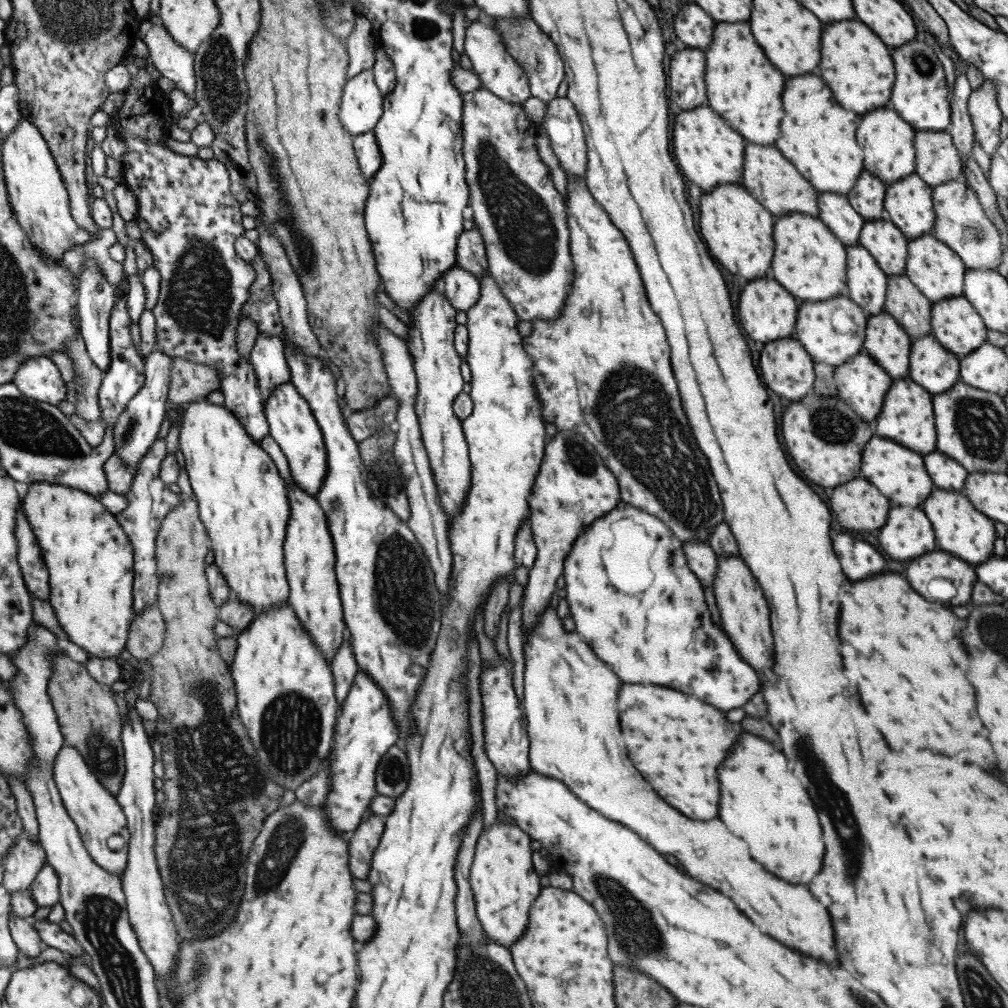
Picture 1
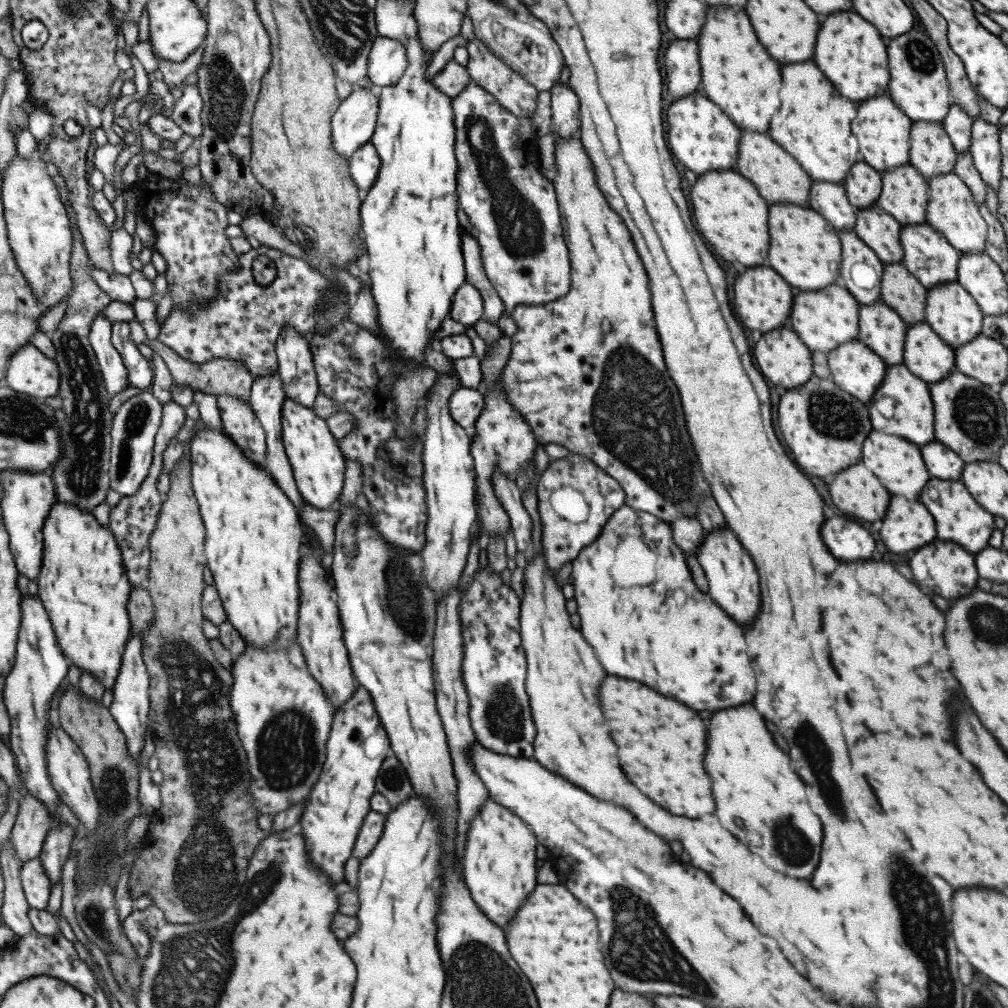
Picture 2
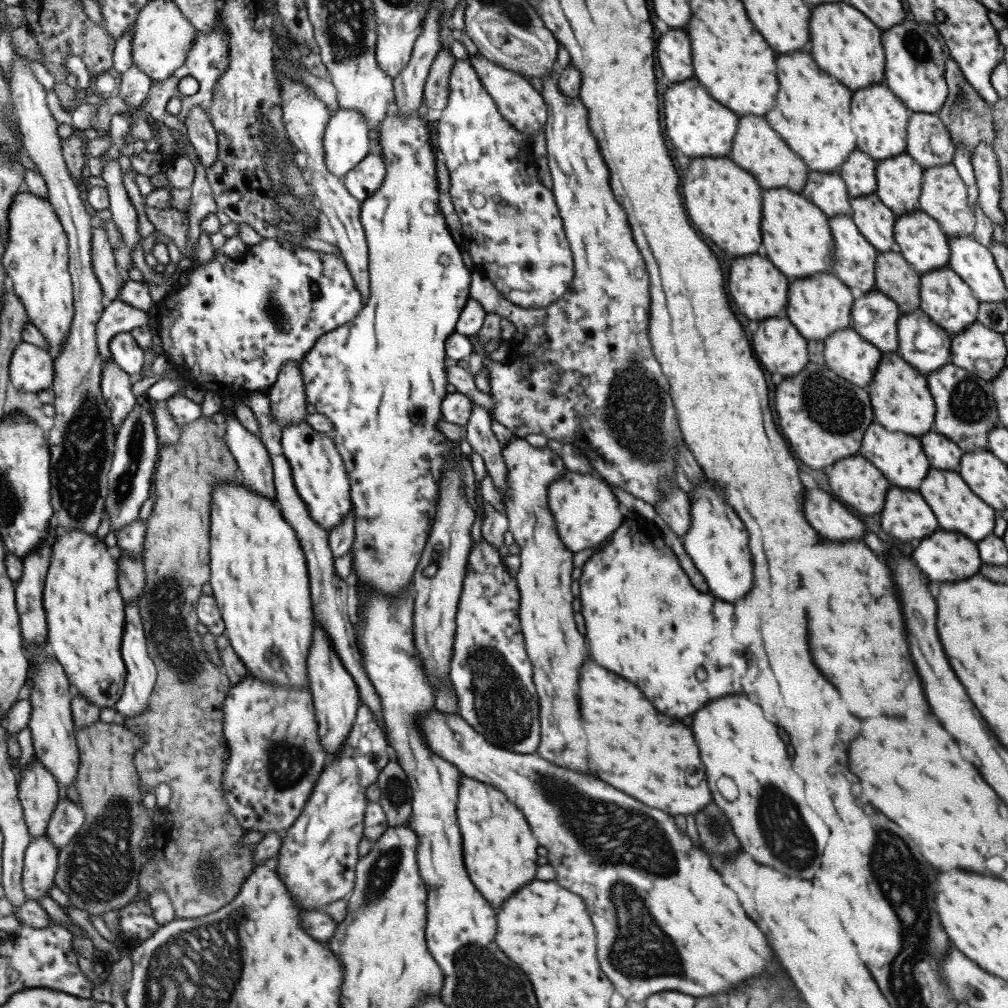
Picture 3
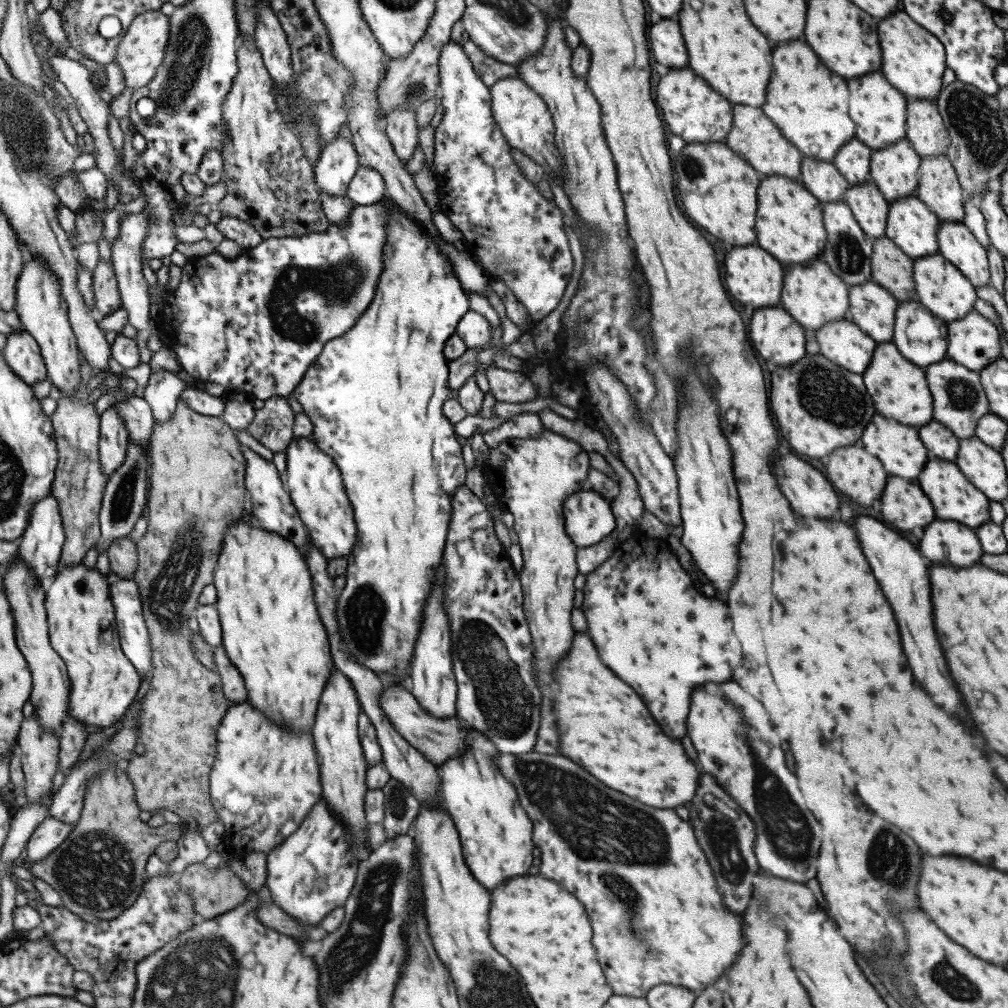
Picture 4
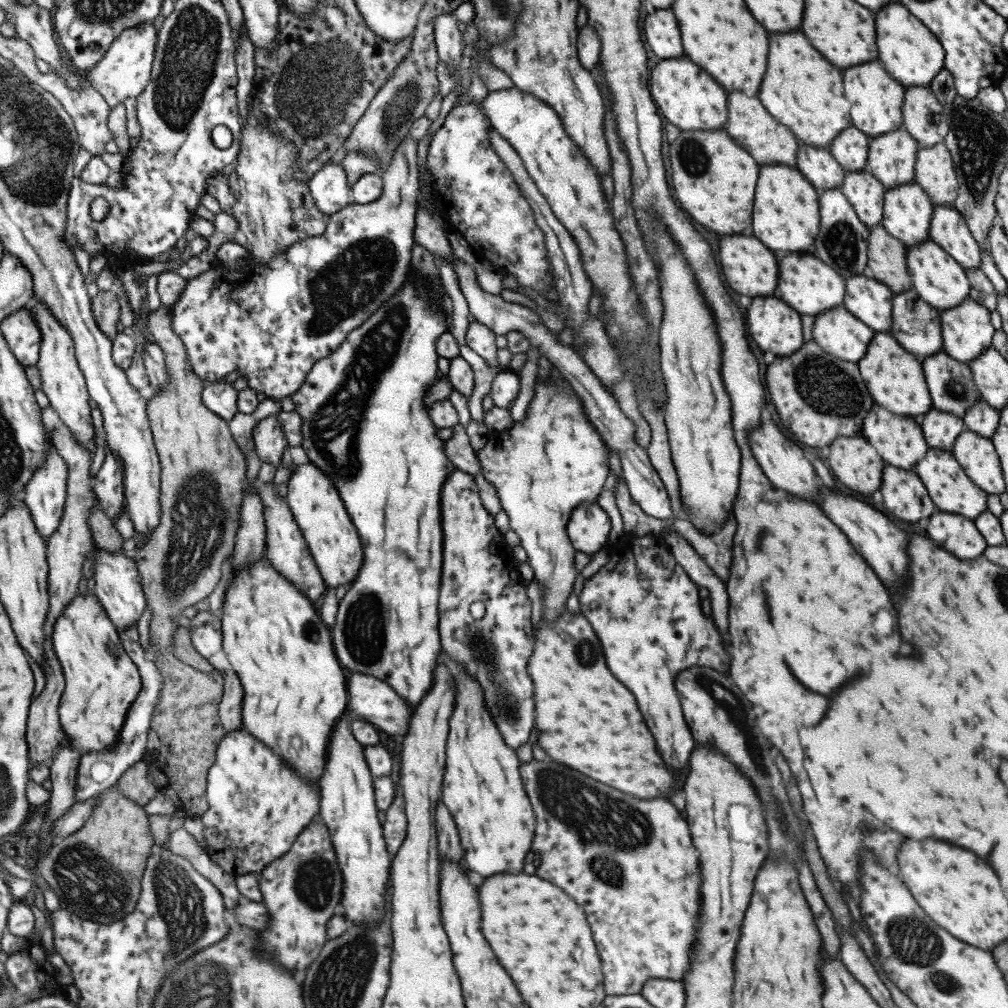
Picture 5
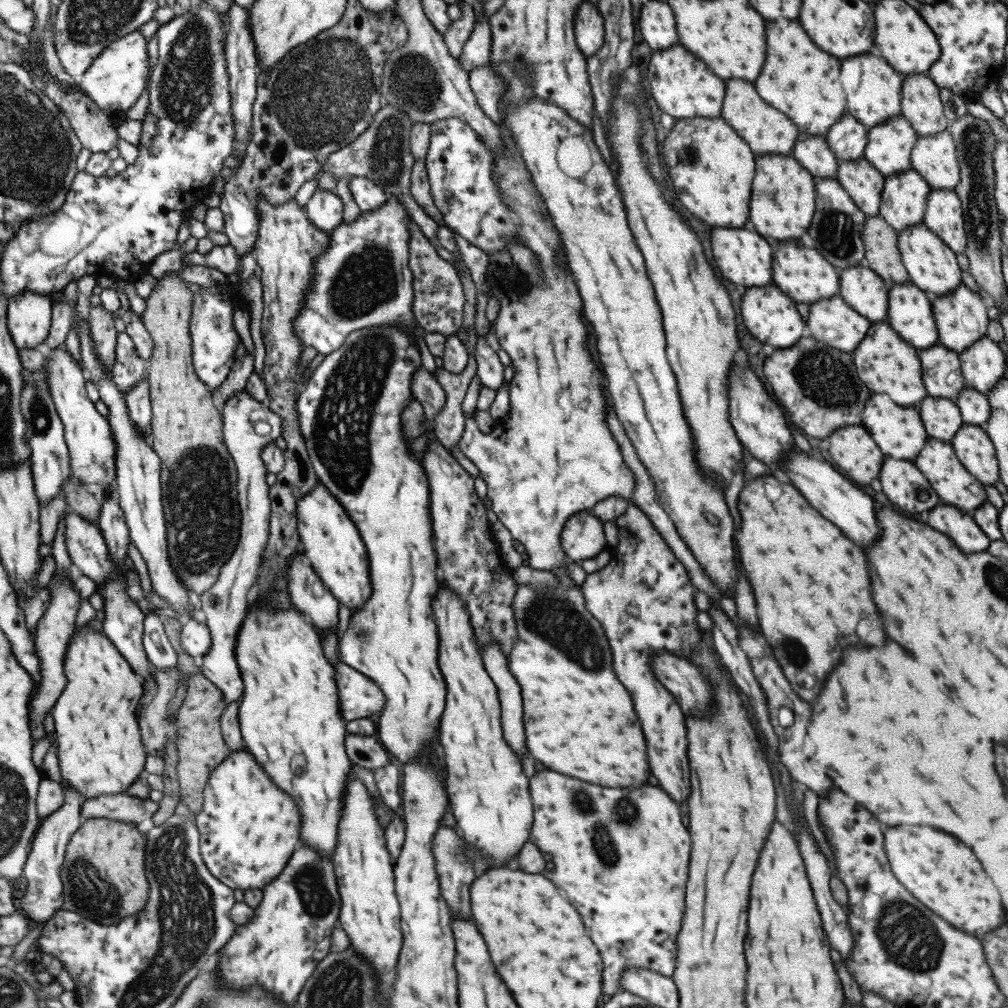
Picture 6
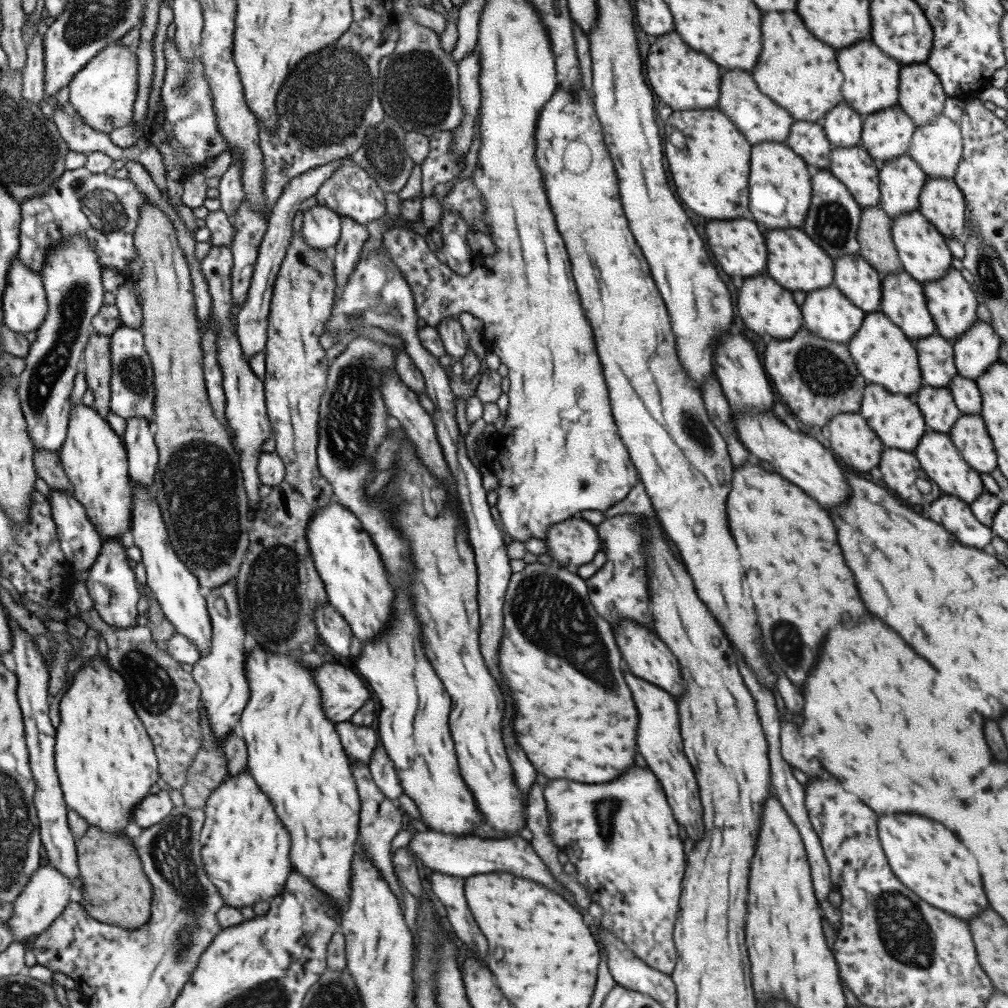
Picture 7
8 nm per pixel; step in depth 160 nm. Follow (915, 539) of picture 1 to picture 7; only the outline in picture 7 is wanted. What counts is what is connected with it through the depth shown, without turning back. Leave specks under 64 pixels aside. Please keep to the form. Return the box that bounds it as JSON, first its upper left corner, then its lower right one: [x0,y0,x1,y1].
[878,448,943,504]

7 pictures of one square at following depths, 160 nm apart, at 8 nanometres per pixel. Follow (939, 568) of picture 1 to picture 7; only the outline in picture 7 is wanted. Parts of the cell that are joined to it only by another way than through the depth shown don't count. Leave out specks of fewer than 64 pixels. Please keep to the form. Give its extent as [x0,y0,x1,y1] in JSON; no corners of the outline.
[929,494,993,548]

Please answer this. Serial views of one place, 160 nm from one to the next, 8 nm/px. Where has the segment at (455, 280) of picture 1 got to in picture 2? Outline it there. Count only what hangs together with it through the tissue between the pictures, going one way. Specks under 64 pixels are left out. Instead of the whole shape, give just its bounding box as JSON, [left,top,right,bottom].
[449,282,482,327]

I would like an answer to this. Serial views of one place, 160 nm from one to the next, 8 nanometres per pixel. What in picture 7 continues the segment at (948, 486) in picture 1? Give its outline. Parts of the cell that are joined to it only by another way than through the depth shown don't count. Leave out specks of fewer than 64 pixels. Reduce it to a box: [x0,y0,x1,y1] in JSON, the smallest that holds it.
[912,384,962,434]

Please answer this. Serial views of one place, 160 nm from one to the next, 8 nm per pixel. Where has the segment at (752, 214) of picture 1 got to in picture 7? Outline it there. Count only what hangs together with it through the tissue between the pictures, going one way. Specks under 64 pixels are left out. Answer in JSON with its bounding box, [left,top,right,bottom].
[662,108,752,220]

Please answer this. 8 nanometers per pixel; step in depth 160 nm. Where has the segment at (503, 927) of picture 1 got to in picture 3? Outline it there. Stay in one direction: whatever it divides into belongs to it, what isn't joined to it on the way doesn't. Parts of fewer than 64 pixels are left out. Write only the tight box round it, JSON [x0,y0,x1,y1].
[456,775,538,908]

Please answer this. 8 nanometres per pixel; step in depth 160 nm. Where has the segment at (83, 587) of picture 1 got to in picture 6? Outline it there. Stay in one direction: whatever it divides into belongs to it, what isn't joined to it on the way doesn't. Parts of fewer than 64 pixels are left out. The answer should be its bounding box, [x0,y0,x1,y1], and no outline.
[52,624,145,800]

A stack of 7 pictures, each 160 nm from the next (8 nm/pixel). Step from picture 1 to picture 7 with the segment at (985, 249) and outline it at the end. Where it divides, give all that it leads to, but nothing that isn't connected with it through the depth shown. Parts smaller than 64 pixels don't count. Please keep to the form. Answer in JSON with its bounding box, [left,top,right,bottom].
[906,113,962,179]

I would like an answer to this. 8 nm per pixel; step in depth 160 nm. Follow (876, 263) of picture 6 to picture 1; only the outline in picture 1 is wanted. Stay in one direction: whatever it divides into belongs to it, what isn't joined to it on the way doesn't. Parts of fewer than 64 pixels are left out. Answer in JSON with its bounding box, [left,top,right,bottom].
[884,275,930,340]

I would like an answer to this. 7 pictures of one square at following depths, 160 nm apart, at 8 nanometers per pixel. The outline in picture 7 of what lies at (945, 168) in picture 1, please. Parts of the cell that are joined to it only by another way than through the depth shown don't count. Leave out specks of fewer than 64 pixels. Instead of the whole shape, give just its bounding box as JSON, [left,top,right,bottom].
[897,63,945,126]

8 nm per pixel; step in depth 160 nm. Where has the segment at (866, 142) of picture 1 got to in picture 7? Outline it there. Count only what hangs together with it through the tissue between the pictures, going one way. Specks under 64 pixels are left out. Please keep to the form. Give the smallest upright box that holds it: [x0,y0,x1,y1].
[837,40,901,116]

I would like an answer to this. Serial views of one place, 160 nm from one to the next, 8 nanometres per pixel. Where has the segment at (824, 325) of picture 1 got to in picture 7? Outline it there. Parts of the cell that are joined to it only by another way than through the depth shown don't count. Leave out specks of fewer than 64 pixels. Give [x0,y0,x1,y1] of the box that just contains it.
[765,228,832,291]

